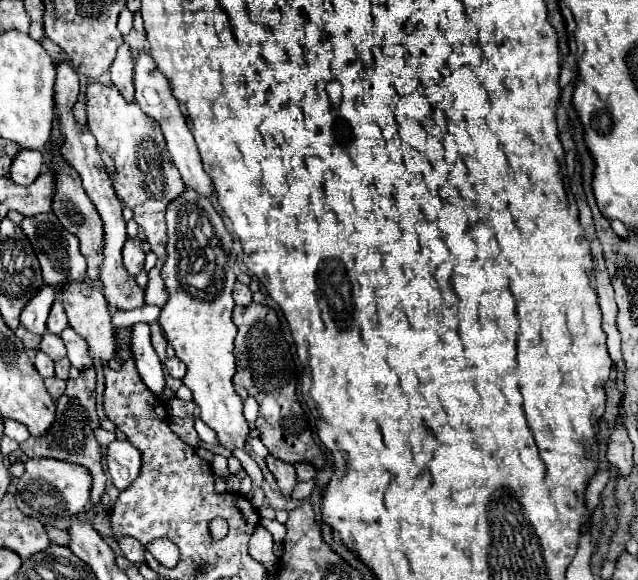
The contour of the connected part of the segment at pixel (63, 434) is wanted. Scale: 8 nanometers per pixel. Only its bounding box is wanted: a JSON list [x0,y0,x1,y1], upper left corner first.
[20,368,106,504]

